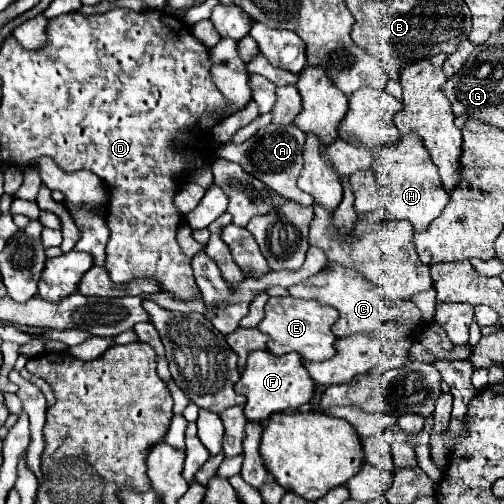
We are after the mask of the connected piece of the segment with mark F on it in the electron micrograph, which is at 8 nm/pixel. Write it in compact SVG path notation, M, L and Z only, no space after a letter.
M263 350L263 352L251 352L247 356L247 364L239 382L235 384L235 392L247 398L247 404L243 410L245 418L251 422L263 422L273 412L291 412L307 404L313 396L313 386L315 382L305 370L303 360L297 358L297 354L273 356L271 352Z

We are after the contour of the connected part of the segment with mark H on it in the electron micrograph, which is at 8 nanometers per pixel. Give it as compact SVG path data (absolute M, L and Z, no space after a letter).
M403 136L395 144L383 146L372 165L377 176L379 192L383 198L383 212L387 220L409 220L417 232L425 230L447 206L449 194L445 192L437 166L431 164L429 152L419 136Z

